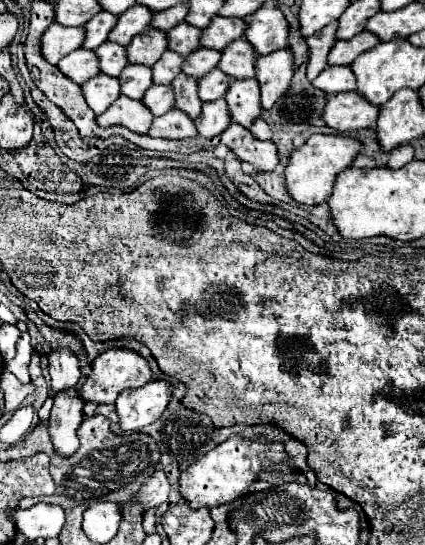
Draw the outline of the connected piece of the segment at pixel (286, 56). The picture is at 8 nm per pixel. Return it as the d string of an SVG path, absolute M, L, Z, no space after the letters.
M275 50L273 54L257 58L257 74L261 86L261 108L269 110L279 96L289 88L293 78L293 56L291 50Z

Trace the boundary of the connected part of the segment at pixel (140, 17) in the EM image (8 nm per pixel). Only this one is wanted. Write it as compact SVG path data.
M139 4L131 6L129 10L125 10L125 14L117 16L117 26L113 26L113 30L109 32L109 40L127 46L135 34L141 34L149 28L151 18L153 12L149 8Z

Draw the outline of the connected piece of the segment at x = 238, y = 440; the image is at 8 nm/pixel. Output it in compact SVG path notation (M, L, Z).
M231 436L223 444L217 444L213 450L209 450L203 458L199 458L195 464L191 464L181 476L179 476L179 494L189 502L193 510L197 508L213 508L227 502L233 502L241 496L241 492L253 484L263 468L273 468L277 462L287 458L283 444L267 444L263 440L245 440L243 436Z

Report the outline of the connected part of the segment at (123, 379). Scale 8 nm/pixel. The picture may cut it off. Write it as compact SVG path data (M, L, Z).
M113 348L107 350L103 354L99 354L93 362L91 362L91 374L85 378L85 382L77 388L77 394L81 400L85 402L95 402L95 404L113 404L115 398L119 396L119 392L127 390L127 388L141 388L147 382L151 382L151 370L145 362L145 358L141 358L137 352L133 350L125 350L125 348Z

